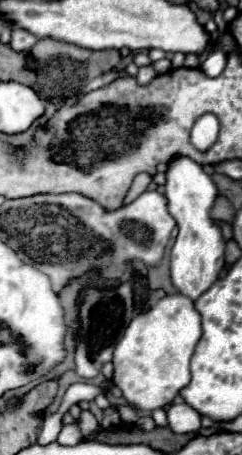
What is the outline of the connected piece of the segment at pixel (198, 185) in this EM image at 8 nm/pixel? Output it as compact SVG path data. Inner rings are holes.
M179 156L169 164L163 194L169 200L169 212L179 228L179 234L171 248L171 282L181 294L195 300L199 298L199 294L207 292L213 286L213 282L219 278L221 268L225 266L225 240L221 236L221 228L211 218L211 206L217 198L217 186L213 184L211 176L203 172L201 164L193 162L187 156Z

